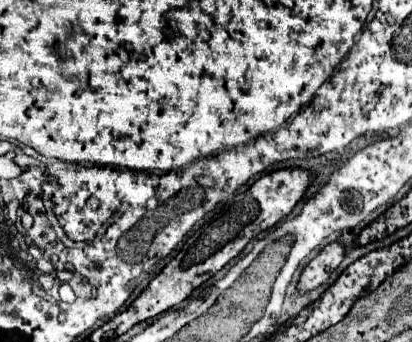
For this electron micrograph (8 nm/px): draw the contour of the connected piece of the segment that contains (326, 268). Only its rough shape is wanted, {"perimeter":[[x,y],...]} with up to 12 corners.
{"perimeter":[[328,244],[304,268],[300,294],[322,286],[344,258]]}

